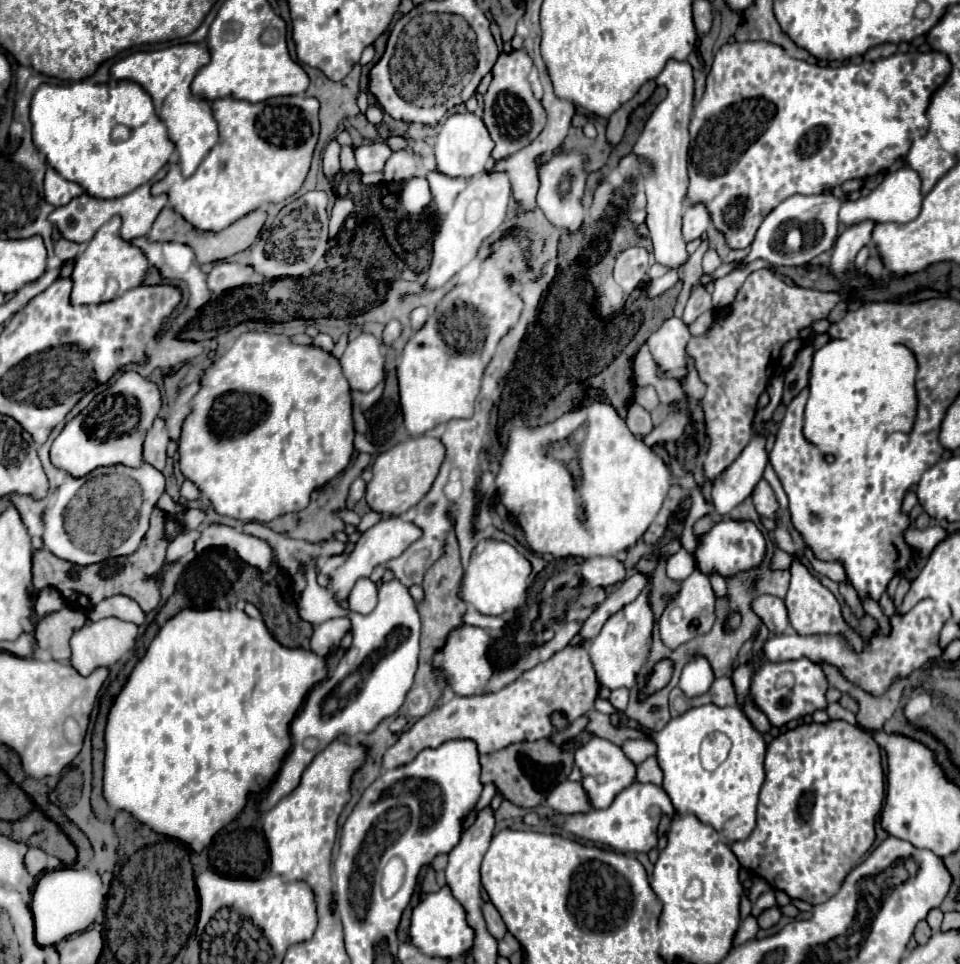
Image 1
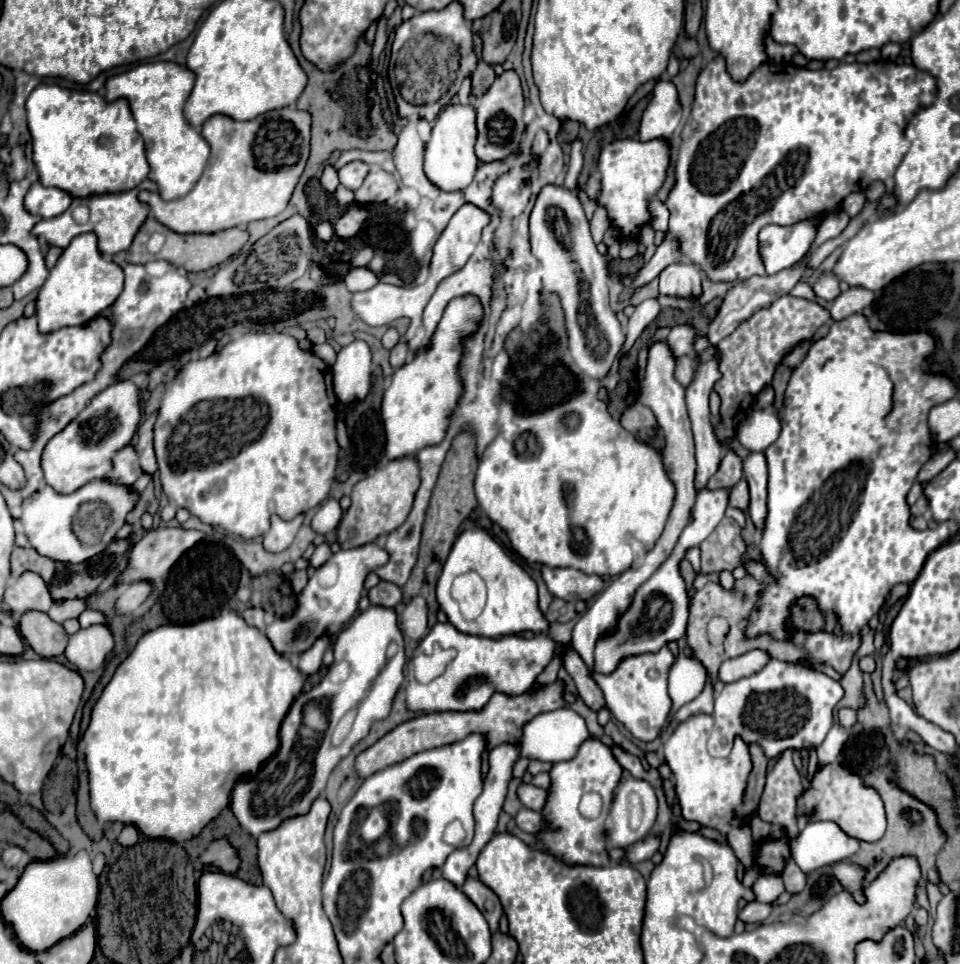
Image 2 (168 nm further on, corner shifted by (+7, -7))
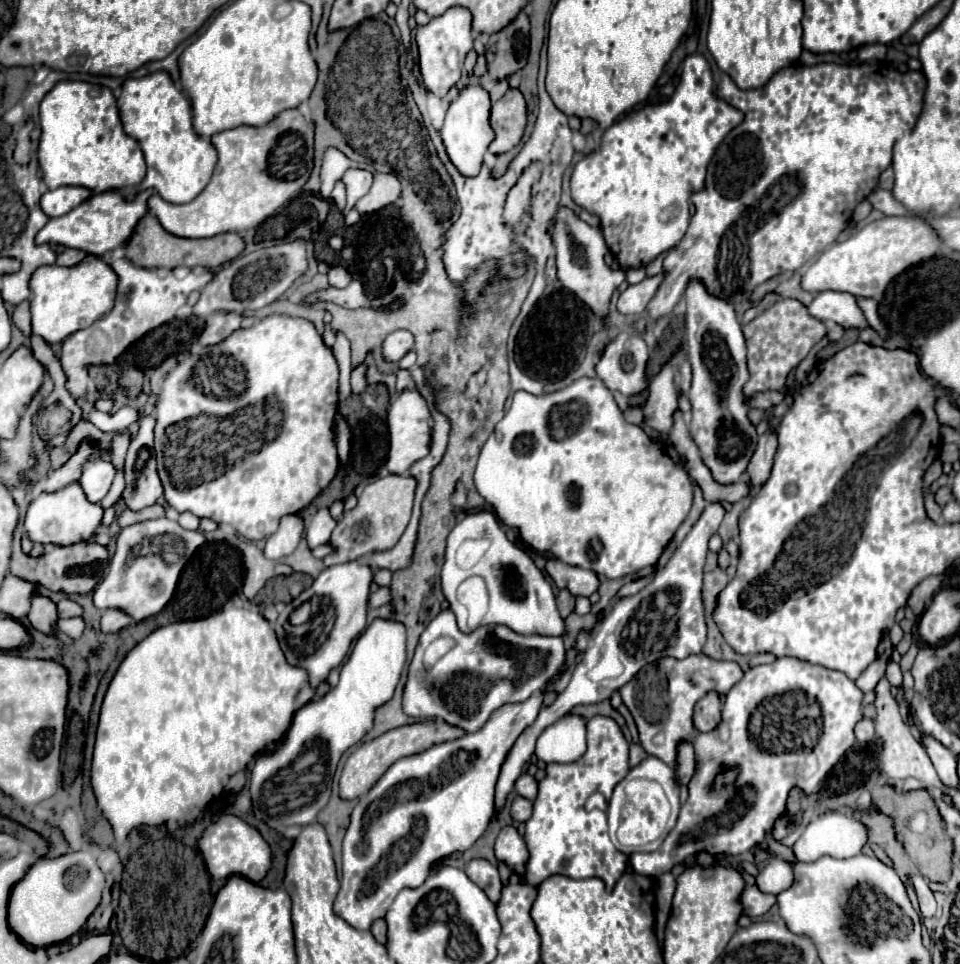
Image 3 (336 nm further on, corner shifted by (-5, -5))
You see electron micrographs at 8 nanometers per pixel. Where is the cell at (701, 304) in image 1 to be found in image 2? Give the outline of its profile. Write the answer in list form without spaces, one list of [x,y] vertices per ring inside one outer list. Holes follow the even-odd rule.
[[[676,325],[672,327],[670,335],[666,337],[666,343],[672,351],[672,355],[682,357],[692,353],[692,337],[696,337],[696,329],[690,325]]]

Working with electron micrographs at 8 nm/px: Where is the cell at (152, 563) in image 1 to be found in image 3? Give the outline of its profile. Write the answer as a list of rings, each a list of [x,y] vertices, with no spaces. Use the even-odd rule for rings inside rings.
[[[76,543],[70,547],[48,545],[44,555],[40,555],[40,557],[32,557],[28,553],[14,551],[10,571],[20,579],[40,583],[50,591],[60,591],[66,595],[72,595],[72,593],[88,595],[96,589],[96,583],[100,583],[100,579],[102,579],[100,561],[108,561],[108,559],[110,559],[108,549],[98,543]]]

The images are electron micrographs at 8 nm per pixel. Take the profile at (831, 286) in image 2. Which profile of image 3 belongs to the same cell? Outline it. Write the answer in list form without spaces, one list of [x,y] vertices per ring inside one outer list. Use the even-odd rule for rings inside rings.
[[[820,291],[820,295],[814,297],[810,303],[810,313],[822,321],[836,321],[844,329],[848,327],[866,327],[866,319],[856,305],[856,299],[852,295],[844,295],[842,291]]]

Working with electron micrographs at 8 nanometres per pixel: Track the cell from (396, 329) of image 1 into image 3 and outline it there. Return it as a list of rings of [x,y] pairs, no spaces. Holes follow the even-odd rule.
[[[394,331],[384,339],[384,353],[390,361],[400,361],[414,347],[414,339],[410,331]]]

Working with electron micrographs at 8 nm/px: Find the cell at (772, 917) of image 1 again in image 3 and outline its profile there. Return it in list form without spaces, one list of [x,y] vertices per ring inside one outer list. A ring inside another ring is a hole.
[[[748,885],[742,893],[744,915],[748,915],[748,917],[760,917],[760,915],[768,913],[774,903],[776,903],[776,897],[762,893],[756,885]]]

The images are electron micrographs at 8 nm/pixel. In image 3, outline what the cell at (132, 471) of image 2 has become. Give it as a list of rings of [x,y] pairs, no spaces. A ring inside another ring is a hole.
[[[98,459],[98,461],[94,461],[94,463],[90,463],[90,465],[84,467],[82,477],[80,477],[78,483],[84,489],[88,501],[98,503],[108,493],[110,485],[114,481],[114,475],[116,475],[114,463]]]

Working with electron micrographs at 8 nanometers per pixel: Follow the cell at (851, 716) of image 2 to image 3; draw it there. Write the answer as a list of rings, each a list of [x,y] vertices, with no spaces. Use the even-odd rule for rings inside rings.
[[[862,717],[860,723],[856,725],[854,733],[860,743],[872,743],[874,741],[874,721],[868,717]]]

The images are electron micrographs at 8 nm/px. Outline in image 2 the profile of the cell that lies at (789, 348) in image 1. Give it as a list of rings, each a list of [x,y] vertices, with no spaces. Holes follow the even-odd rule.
[[[808,341],[806,343],[800,343],[788,357],[784,357],[784,363],[790,365],[790,367],[796,367],[802,361],[802,357],[804,357],[806,351],[808,351]]]

